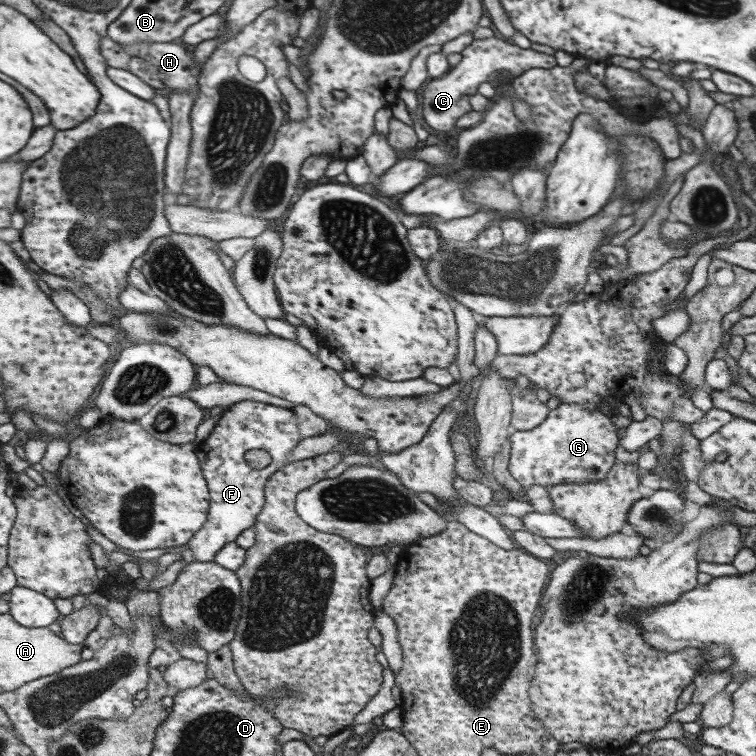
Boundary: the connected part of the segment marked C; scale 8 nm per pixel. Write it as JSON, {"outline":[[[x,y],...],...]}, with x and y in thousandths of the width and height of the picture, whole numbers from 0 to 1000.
{"outline":[[[655,49],[624,52],[608,69],[607,83],[599,86],[591,98],[573,103],[560,119],[557,132],[561,160],[575,172],[597,172],[607,153],[620,148],[619,127],[630,123],[636,108],[655,106],[655,98],[671,95],[676,101],[687,101],[701,90],[729,90],[735,86],[734,77],[700,63],[688,63],[668,52]]]}

